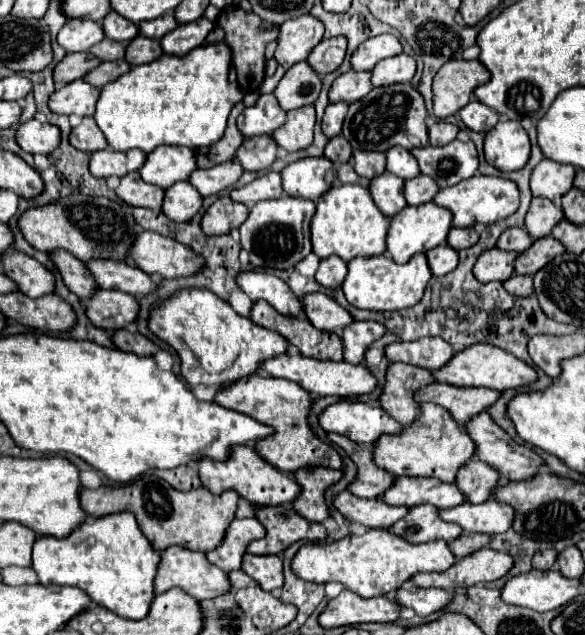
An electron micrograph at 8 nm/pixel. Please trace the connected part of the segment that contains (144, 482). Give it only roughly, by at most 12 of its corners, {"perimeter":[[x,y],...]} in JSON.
{"perimeter":[[150,474],[80,492],[92,518],[132,512],[158,552],[218,548],[236,492]]}

